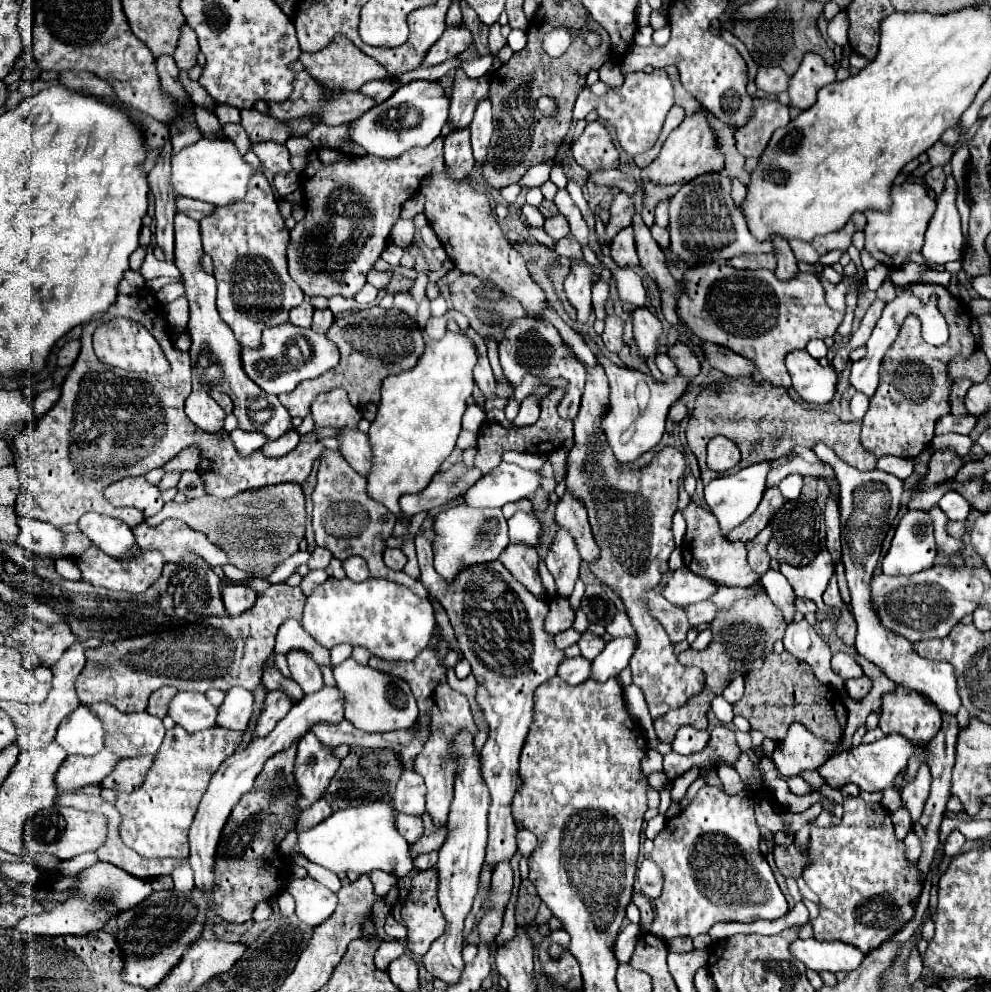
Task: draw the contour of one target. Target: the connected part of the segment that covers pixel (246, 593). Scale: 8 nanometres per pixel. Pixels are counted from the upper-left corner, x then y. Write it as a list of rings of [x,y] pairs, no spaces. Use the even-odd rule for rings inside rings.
[[[224,585],[222,587],[224,605],[230,617],[238,617],[244,611],[252,609],[256,603],[256,593],[244,585]]]

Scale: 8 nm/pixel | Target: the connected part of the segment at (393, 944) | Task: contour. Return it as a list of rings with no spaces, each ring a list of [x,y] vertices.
[[[386,941],[380,949],[378,949],[378,953],[376,953],[376,965],[378,967],[382,967],[382,969],[388,969],[388,965],[396,959],[396,957],[400,957],[402,953],[404,953],[404,943],[402,941]]]

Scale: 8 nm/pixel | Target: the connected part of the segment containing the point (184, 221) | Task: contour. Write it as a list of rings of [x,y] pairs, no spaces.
[[[182,211],[174,217],[174,231],[176,231],[176,267],[182,273],[182,281],[186,285],[188,303],[190,303],[190,357],[192,357],[192,389],[200,391],[202,383],[204,389],[228,393],[234,401],[234,415],[238,419],[238,429],[242,431],[260,431],[266,435],[268,441],[276,441],[286,435],[292,425],[292,417],[288,415],[286,407],[278,401],[276,395],[264,393],[256,383],[244,377],[240,369],[240,345],[232,333],[232,329],[220,319],[216,309],[216,279],[214,275],[202,271],[202,241],[200,241],[200,223],[184,215]]]

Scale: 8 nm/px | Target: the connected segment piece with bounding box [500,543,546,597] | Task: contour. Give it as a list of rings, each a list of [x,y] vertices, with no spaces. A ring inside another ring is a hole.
[[[510,543],[502,551],[500,561],[506,565],[506,569],[520,583],[524,583],[524,587],[528,587],[538,597],[546,597],[544,587],[542,587],[540,577],[538,577],[538,553],[536,553],[536,549],[532,549],[528,545],[514,545],[514,543]]]

